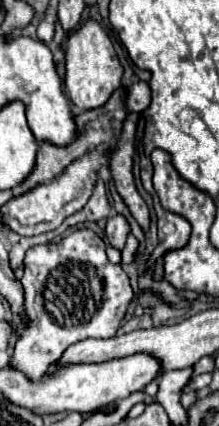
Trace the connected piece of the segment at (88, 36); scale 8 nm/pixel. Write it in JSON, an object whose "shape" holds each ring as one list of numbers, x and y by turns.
{"shape":[[87,20,79,30,75,30,65,42,65,56,67,56,67,74,65,74,65,88,71,98,71,102,81,110,93,110,101,108,109,96,119,88,123,78,123,66,113,50,113,44,107,36,107,32,95,22]]}

